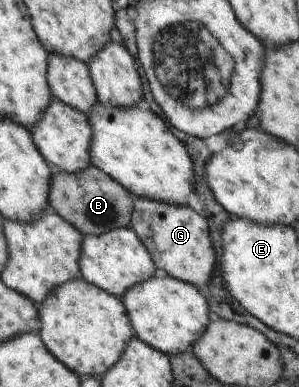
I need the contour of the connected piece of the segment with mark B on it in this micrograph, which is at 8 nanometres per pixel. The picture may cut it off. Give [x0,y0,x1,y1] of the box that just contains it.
[49,166,133,236]

